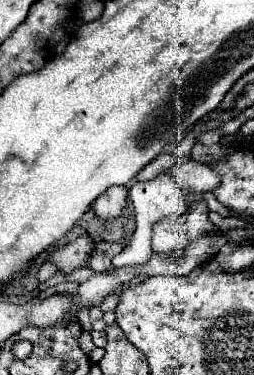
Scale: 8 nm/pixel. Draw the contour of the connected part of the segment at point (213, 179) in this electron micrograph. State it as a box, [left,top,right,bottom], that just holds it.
[171,161,219,191]

